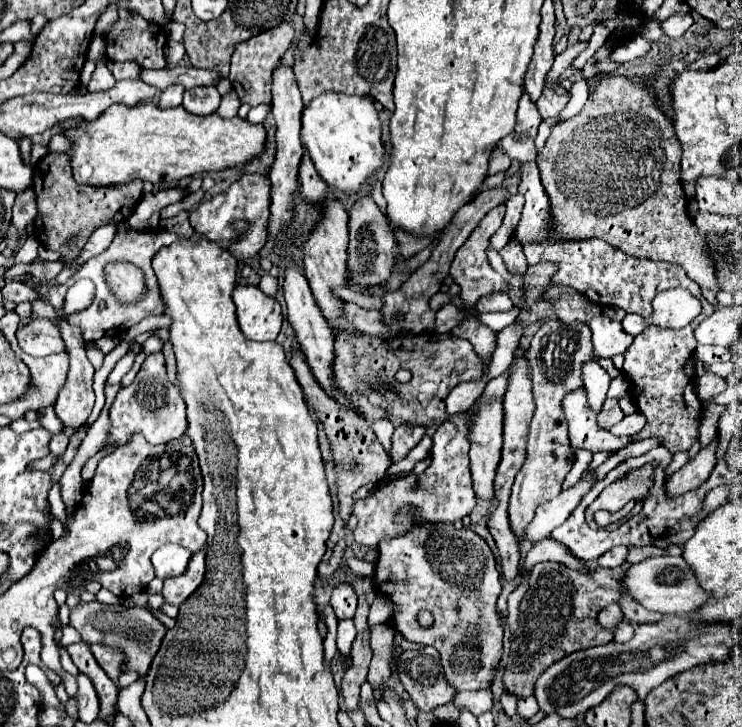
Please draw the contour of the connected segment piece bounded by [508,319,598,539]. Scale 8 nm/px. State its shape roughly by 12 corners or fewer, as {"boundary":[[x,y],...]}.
{"boundary":[[544,319],[526,349],[534,415],[510,497],[522,537],[572,469],[562,399],[598,361],[586,323]]}

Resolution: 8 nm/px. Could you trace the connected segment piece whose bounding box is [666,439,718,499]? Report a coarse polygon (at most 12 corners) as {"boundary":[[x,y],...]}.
{"boundary":[[716,443],[666,483],[668,499],[698,489],[714,469]]}

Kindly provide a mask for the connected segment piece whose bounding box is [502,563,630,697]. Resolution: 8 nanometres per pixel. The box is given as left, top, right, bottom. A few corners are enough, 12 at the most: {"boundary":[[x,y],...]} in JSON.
{"boundary":[[532,567],[504,691],[528,697],[574,651],[612,641],[626,567]]}

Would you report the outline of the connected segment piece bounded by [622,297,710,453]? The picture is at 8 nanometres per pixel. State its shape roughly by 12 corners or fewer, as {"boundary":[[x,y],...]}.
{"boundary":[[648,325],[624,353],[624,375],[646,425],[670,453],[700,433],[702,403],[684,373],[692,331]]}

